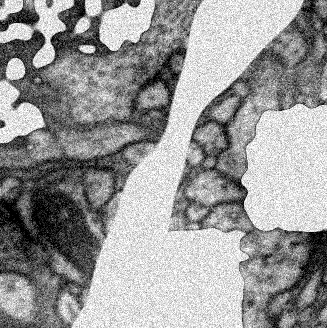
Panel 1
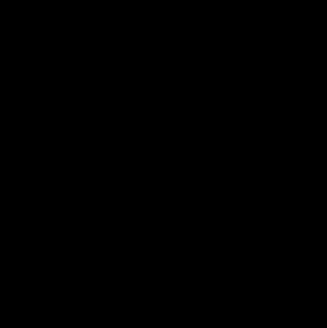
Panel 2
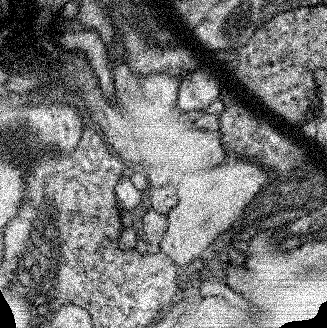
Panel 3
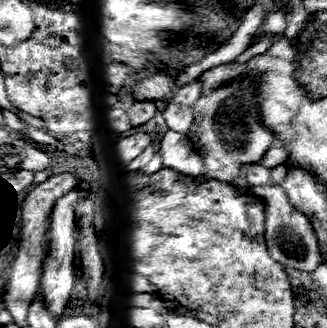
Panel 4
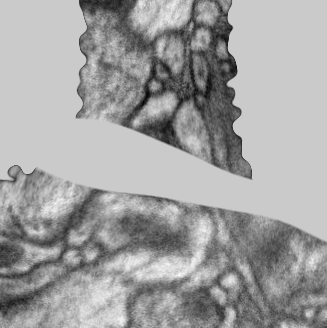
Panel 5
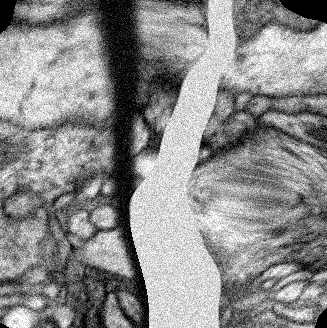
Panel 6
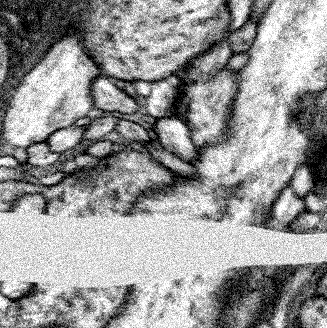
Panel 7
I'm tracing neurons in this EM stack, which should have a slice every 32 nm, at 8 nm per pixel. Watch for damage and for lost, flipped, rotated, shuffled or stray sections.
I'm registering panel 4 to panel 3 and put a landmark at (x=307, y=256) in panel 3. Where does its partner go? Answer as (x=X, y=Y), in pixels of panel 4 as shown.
(x=62, y=247)

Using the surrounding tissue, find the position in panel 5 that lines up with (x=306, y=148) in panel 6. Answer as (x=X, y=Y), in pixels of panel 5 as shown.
(x=30, y=235)

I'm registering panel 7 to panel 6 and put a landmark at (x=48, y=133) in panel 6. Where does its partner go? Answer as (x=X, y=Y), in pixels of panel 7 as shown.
(x=103, y=321)

